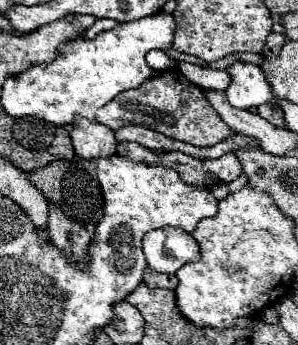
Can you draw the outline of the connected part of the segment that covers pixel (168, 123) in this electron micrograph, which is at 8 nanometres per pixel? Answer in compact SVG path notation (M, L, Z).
M177 67L161 71L141 87L117 95L117 99L111 99L107 105L97 109L95 117L113 131L121 129L123 125L145 125L169 139L185 141L195 147L213 147L233 135L231 127L225 125L217 111L213 111L213 107L207 103L203 89L187 81Z

